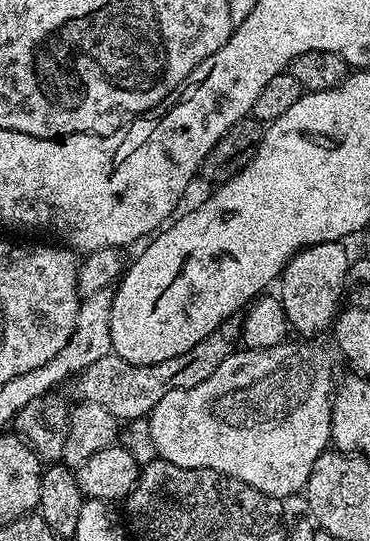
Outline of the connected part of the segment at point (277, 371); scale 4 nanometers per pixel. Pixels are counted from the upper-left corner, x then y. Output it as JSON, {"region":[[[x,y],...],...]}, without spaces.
{"region":[[[286,341],[274,347],[264,347],[263,349],[237,349],[233,354],[207,377],[207,381],[202,381],[199,385],[191,385],[191,389],[175,389],[155,405],[155,409],[147,416],[149,425],[149,436],[153,442],[154,452],[160,458],[171,462],[173,465],[182,466],[183,469],[207,469],[214,470],[215,473],[225,474],[227,477],[237,478],[257,490],[261,490],[271,497],[282,501],[288,500],[288,495],[304,492],[305,483],[311,477],[311,469],[315,461],[323,454],[331,443],[331,413],[333,412],[333,397],[335,391],[335,378],[329,372],[329,367],[325,364],[325,359],[321,356],[321,351],[317,347],[312,347],[312,342],[297,341],[292,343]]]}

